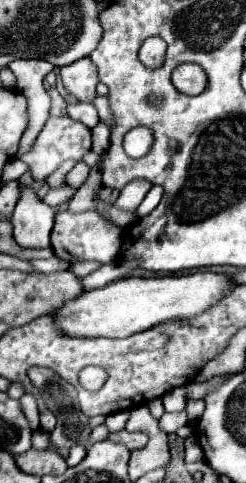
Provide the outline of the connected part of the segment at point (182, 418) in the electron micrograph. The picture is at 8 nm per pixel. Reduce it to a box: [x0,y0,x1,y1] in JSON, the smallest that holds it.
[160,410,188,434]

